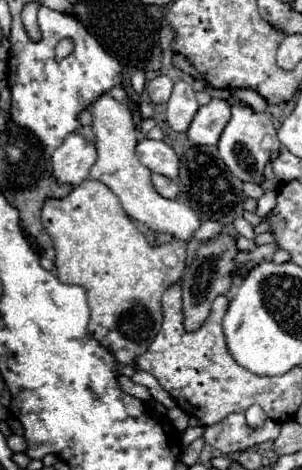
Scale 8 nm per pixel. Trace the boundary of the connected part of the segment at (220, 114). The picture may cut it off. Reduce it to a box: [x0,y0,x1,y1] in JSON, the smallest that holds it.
[186,98,230,146]

